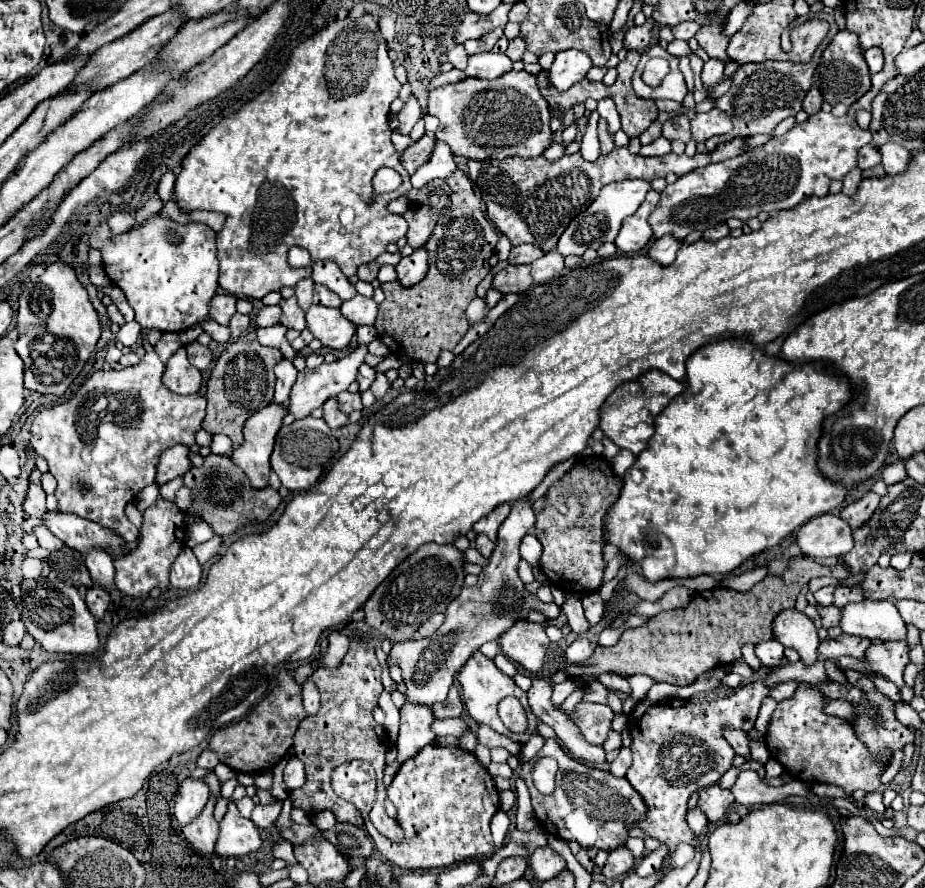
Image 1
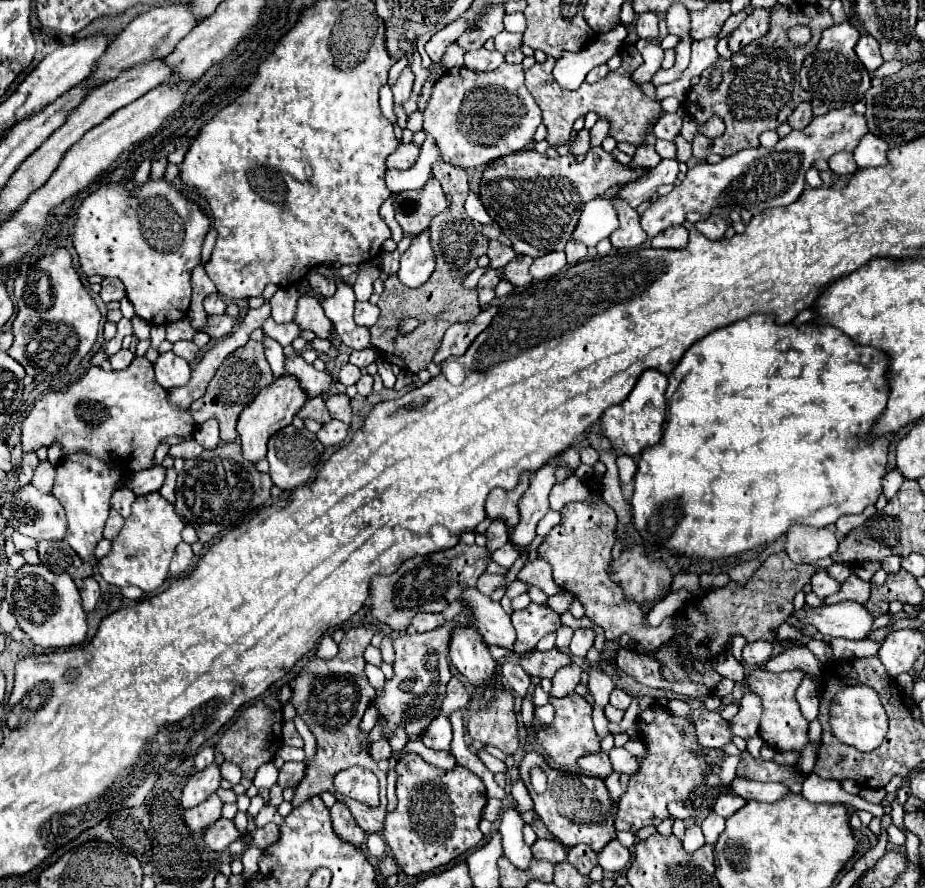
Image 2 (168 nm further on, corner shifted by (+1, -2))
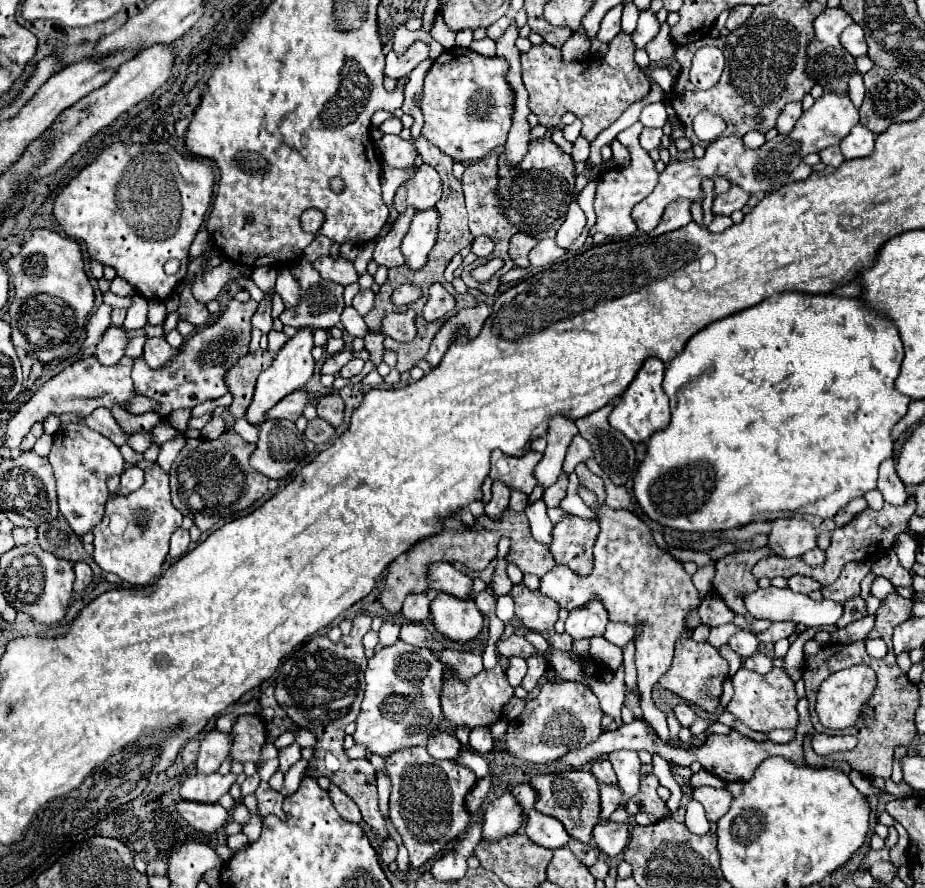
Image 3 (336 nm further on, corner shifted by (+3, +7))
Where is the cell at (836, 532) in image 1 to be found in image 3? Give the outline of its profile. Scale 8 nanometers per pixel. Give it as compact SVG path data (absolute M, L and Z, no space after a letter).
M799 516L779 518L773 522L767 546L781 558L797 558L817 546L817 530Z

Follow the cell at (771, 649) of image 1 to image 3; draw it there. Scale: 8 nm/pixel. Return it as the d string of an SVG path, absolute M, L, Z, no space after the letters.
M737 630L737 632L729 638L729 646L731 646L731 650L735 650L741 658L749 658L749 656L753 656L753 654L757 652L759 642L757 642L755 634L751 634L751 632L747 632L747 630Z

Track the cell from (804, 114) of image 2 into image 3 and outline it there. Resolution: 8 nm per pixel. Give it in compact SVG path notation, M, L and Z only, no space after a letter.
M791 102L791 104L787 104L787 106L781 110L779 118L777 118L777 126L775 126L777 132L779 132L779 134L789 134L789 132L793 130L795 122L801 118L801 114L803 114L801 102Z

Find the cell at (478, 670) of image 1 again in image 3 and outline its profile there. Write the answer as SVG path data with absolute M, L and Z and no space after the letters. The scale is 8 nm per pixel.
M437 592L431 602L431 616L441 634L461 644L473 640L483 628L483 614L475 606L475 600L461 600L447 592Z

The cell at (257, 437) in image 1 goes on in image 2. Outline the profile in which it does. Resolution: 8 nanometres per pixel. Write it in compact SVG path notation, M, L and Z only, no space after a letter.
M289 375L281 377L281 381L273 381L273 385L269 385L269 389L263 389L259 393L259 397L255 397L255 401L251 405L247 405L237 419L237 433L241 439L243 457L253 465L263 461L267 455L269 437L273 433L277 433L279 429L283 429L285 425L289 425L293 415L305 405L305 401L307 401L305 393L301 393L301 387Z

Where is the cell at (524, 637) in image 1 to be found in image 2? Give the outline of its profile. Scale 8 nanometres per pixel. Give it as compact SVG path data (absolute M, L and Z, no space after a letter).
M465 589L461 601L469 601L469 605L477 609L477 629L483 635L485 643L513 651L517 633L511 617L499 603L491 601L487 595L481 595L477 589Z

